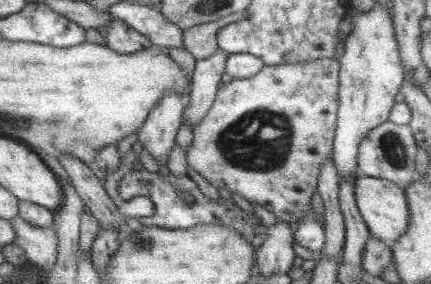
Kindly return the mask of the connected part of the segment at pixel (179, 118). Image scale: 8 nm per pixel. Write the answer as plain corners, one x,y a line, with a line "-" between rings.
168,91
139,131
139,140
161,166
169,165
171,153
178,145
180,129
185,124
187,109
187,96

